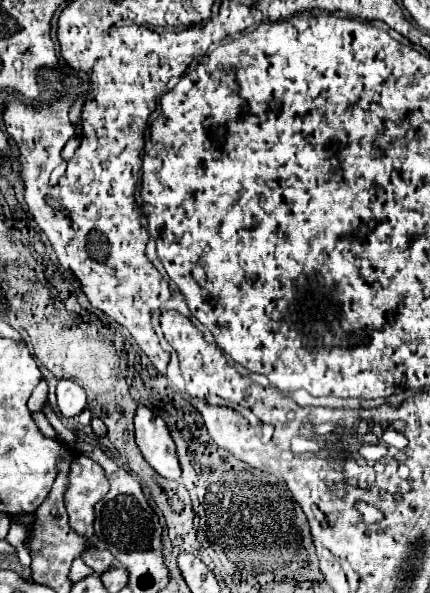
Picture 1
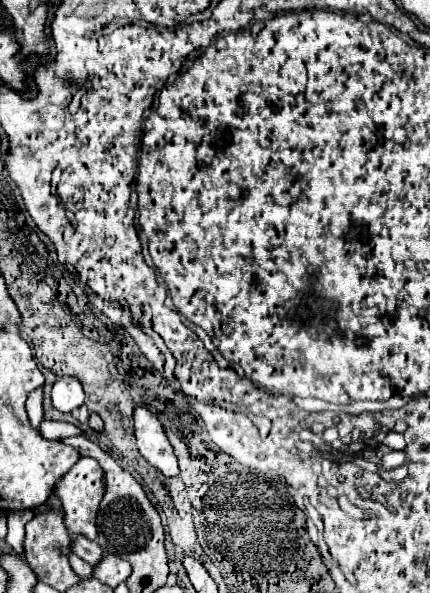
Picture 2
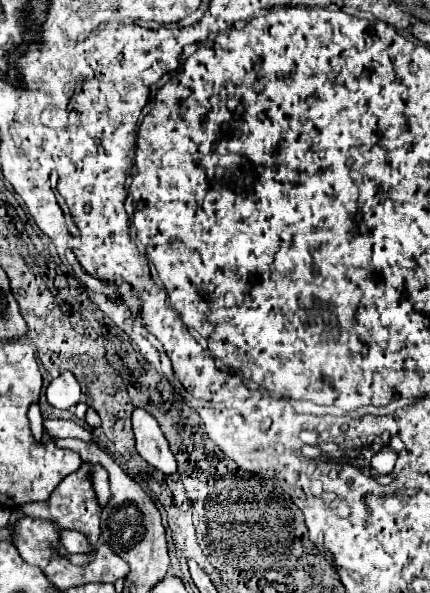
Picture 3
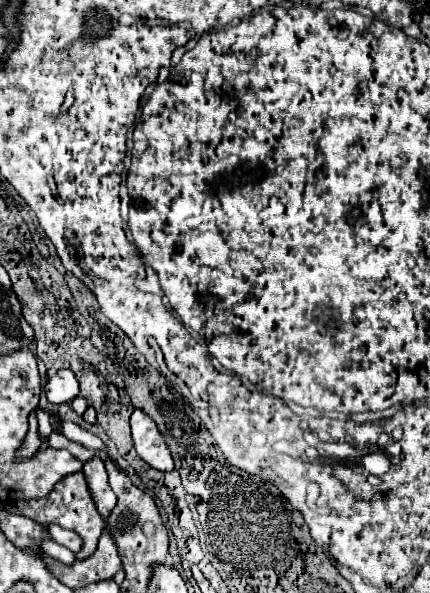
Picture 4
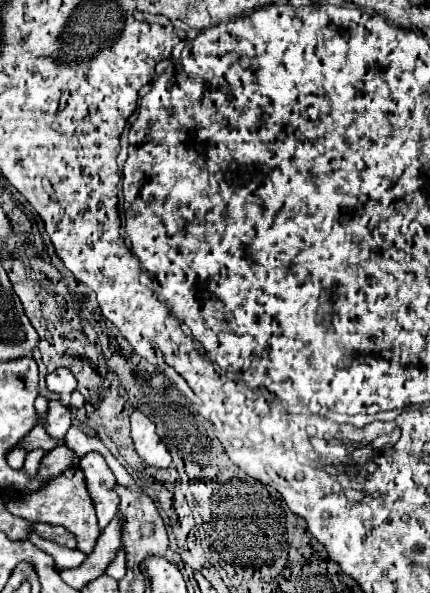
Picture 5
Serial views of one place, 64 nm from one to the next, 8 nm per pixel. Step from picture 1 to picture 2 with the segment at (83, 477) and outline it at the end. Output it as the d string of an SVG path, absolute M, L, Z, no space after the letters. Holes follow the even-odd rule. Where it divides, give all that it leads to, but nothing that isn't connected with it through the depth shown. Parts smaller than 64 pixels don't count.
M80 458L78 464L74 464L62 476L62 480L56 484L56 494L60 496L64 512L66 512L66 528L72 534L96 538L96 512L98 512L98 504L100 504L104 492L106 492L104 470L92 458Z

